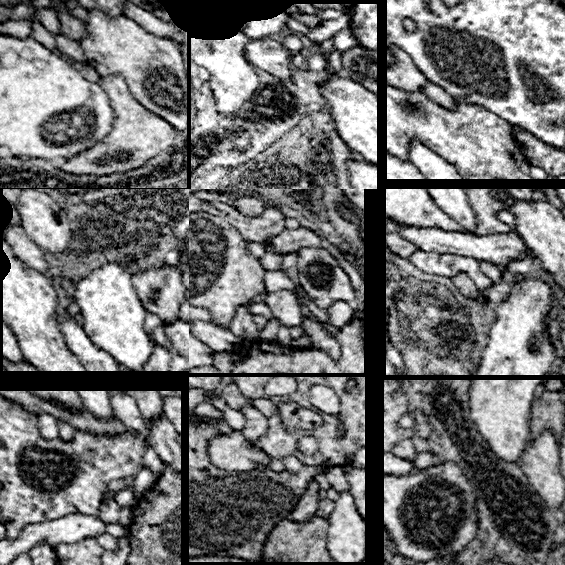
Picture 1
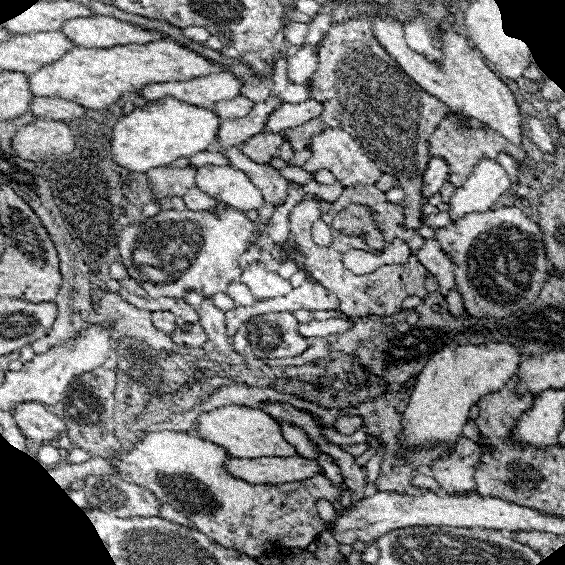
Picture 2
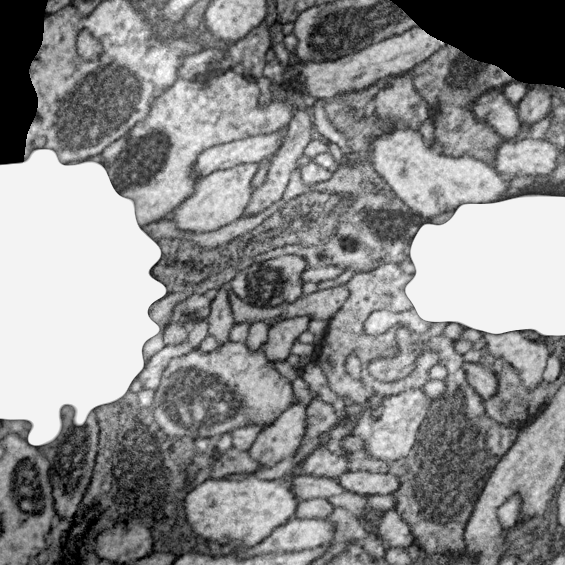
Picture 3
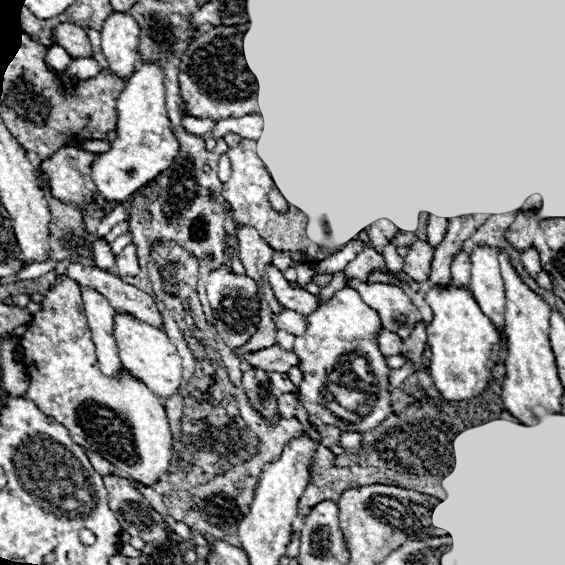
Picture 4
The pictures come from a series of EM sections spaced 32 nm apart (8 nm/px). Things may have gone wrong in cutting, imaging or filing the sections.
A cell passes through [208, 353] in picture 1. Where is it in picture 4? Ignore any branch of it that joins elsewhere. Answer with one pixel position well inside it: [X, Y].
[398, 313]

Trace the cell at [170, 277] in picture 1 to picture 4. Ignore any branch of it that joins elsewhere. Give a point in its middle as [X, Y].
[412, 347]

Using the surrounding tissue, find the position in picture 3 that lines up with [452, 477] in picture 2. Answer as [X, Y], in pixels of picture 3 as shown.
[393, 89]

